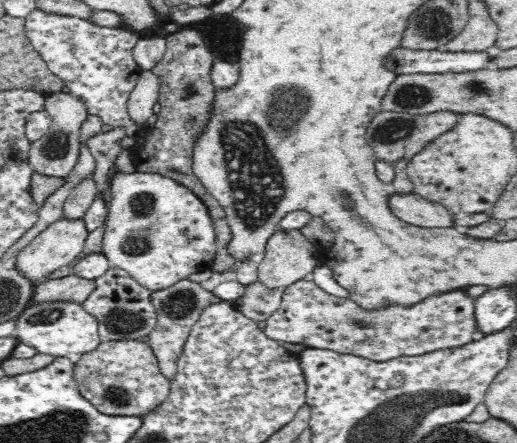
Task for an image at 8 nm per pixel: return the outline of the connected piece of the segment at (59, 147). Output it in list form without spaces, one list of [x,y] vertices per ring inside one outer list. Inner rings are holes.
[[[50,93],[44,94],[44,109],[50,114],[51,126],[49,132],[35,140],[29,150],[28,161],[35,173],[48,177],[69,176],[76,167],[81,153],[81,125],[89,116],[87,107],[72,94]]]

